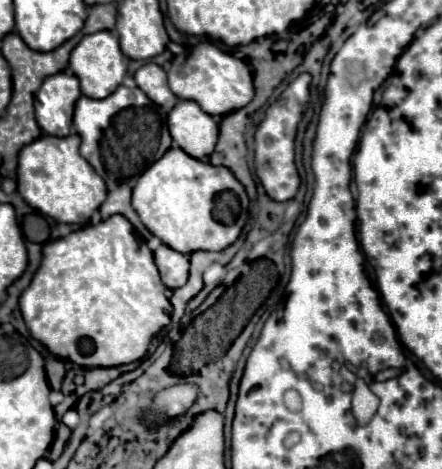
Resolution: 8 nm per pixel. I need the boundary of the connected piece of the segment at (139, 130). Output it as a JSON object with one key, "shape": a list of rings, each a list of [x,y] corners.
{"shape":[[[120,85],[106,99],[80,97],[74,111],[74,129],[82,137],[80,153],[94,167],[94,171],[114,191],[122,183],[134,183],[156,159],[154,153],[160,147],[166,115],[150,101],[138,87]]]}

